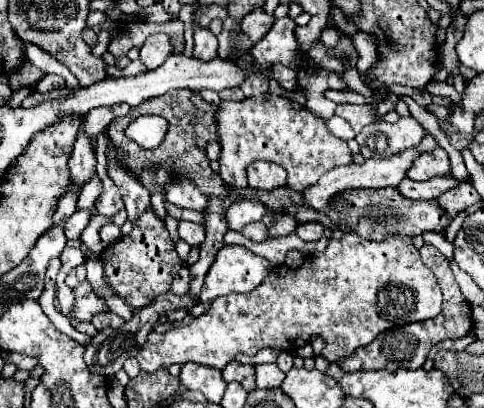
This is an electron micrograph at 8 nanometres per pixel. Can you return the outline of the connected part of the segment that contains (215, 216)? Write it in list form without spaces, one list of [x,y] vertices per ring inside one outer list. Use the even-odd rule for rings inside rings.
[[[218,198],[208,200],[208,212],[204,214],[204,218],[206,218],[206,240],[204,240],[204,244],[200,246],[200,260],[190,266],[190,274],[192,274],[190,292],[192,292],[194,296],[200,294],[204,276],[206,276],[208,268],[212,266],[212,262],[214,262],[214,258],[216,258],[216,252],[224,246],[222,236],[224,236],[224,232],[228,230],[224,212],[226,212],[226,208],[228,208],[230,204],[232,204],[230,200],[218,200]]]

